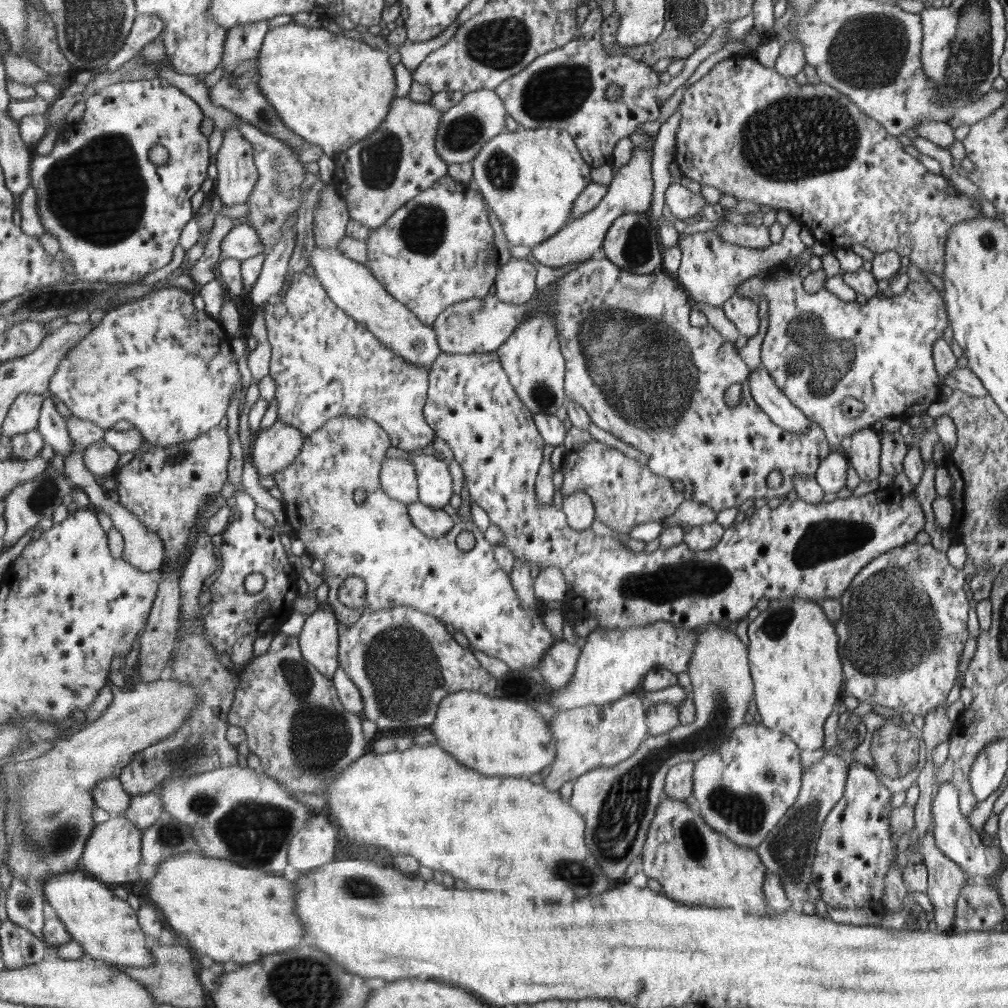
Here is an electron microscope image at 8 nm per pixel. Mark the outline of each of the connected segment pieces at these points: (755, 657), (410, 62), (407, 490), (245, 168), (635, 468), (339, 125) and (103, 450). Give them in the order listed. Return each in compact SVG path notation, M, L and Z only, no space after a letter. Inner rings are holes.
M808 598L770 600L768 608L749 623L750 668L756 676L756 706L762 724L770 729L786 732L800 751L823 751L824 726L828 716L837 708L843 692L843 666L839 655L839 636L835 625L828 620L818 601Z
M456 19L454 23L447 26L435 39L420 43L407 40L404 45L399 48L401 54L401 72L408 76L409 73L416 70L416 67L425 59L425 56L444 46L457 34L459 26L460 21Z
M387 458L381 480L384 492L395 500L406 505L419 500L418 473L410 459Z
M238 126L223 133L223 142L216 156L218 177L216 194L224 206L247 204L259 180L254 159L254 146Z
M596 440L573 451L568 450L563 456L561 471L564 474L562 487L559 488L562 496L570 496L582 490L594 504L595 520L625 536L642 522L663 522L685 500L682 492L674 490L670 479L650 474L650 470L646 470L646 466L640 466L636 459L628 458L622 451Z
M295 22L270 30L256 58L260 79L257 84L268 103L284 124L305 141L318 145L333 158L353 144L371 136L387 118L390 102L396 92L394 68L385 51L374 50L368 44L343 37L339 32L322 27L306 27Z
M95 442L84 448L84 464L96 478L106 479L118 468L120 453L104 442Z

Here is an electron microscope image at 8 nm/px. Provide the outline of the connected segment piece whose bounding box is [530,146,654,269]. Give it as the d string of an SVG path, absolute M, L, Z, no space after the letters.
M633 146L633 154L629 164L622 166L611 183L607 186L604 198L588 213L570 221L551 239L532 249L530 256L542 266L552 269L562 268L568 264L582 263L592 257L600 247L603 247L609 226L619 217L631 212L649 212L654 192L652 180L652 155L654 146L638 148Z

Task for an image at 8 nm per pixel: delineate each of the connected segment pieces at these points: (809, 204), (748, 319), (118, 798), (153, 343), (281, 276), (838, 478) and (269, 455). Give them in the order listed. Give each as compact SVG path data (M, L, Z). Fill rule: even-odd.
M745 55L744 60L728 58L716 63L706 75L686 89L679 109L682 118L676 130L674 161L684 177L698 181L701 185L714 186L738 200L751 200L759 205L789 211L794 219L807 227L816 241L824 242L833 250L860 244L870 249L875 256L893 251L901 258L908 257L910 263L918 267L922 273L932 273L942 279L945 268L945 245L950 228L964 220L974 220L982 216L979 203L957 190L942 174L934 174L926 169L918 159L904 151L902 143L895 136L886 132L877 120L866 116L845 94L822 82L799 85L794 77L782 76L774 68L764 68L754 56Z
M734 294L723 305L722 310L724 310L728 320L738 327L740 335L752 338L758 334L760 328L759 308L759 301L742 298L742 296Z
M117 779L101 781L94 790L95 806L109 812L111 816L124 815L131 806L131 794L123 789L122 782Z
M167 288L158 289L142 296L137 302L121 305L108 311L100 322L92 326L85 337L73 342L70 351L64 355L64 359L58 363L58 369L55 371L55 374L49 379L48 393L65 412L84 420L90 420L90 422L94 422L100 428L110 429L117 422L128 421L140 431L140 434L144 436L144 439L150 446L167 447L174 444L187 443L199 438L200 435L212 430L218 422L222 422L222 418L226 416L226 410L230 410L231 408L233 398L244 394L240 379L241 375L238 374L238 368L232 362L230 338L226 336L226 332L222 330L222 326L216 320L208 318L208 314L206 314L204 308L200 306L198 301L195 301L188 290Z
M288 231L286 236L271 249L263 263L263 269L259 279L256 280L250 292L250 302L256 307L273 300L274 296L280 296L286 282L286 273L289 269L289 260L293 256L299 244L296 243L297 231Z
M831 451L824 460L820 461L816 469L816 482L824 492L838 492L846 487L849 463L842 454Z
M277 420L270 428L259 431L252 444L253 463L260 476L272 476L284 470L300 452L304 436L290 424Z

